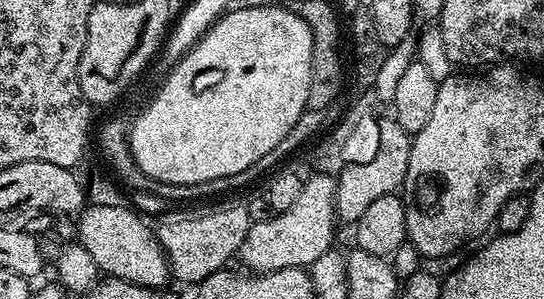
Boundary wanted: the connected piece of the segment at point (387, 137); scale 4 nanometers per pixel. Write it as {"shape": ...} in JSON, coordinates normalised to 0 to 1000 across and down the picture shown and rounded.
{"shape":[[[697,395],[697,492],[689,525],[667,548],[642,548],[618,589],[619,629],[612,692],[629,749],[654,749],[660,726],[697,659],[711,659],[735,642],[748,592],[748,538],[756,538],[756,455],[730,411],[728,395]]]}

